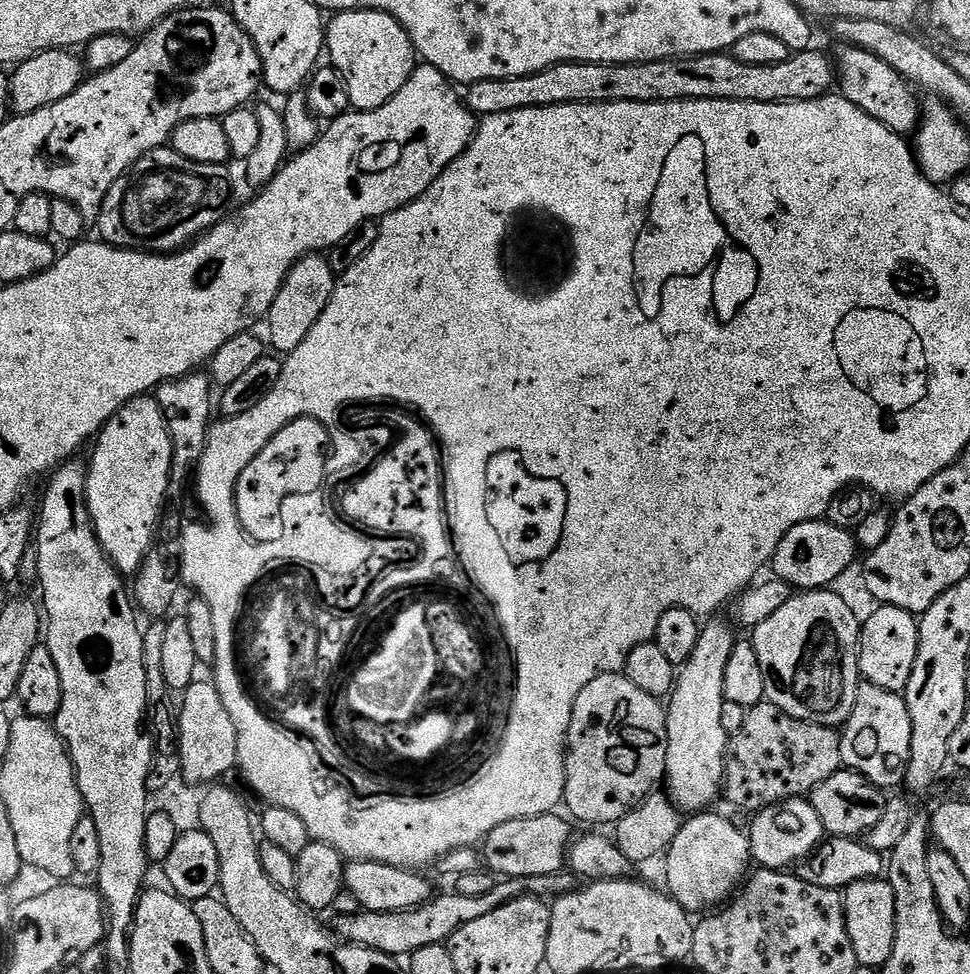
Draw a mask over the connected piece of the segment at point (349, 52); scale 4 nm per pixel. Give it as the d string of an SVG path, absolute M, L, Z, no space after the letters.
M338 12L326 24L326 56L346 82L349 105L357 112L372 112L378 106L390 102L418 67L418 57L404 27L385 12Z

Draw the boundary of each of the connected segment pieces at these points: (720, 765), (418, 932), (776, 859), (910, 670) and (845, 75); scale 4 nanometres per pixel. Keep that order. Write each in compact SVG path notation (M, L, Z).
M712 618L700 629L698 646L694 646L694 654L679 669L676 686L672 690L670 699L666 704L668 714L668 745L666 746L666 795L677 808L688 814L703 813L711 809L716 796L721 795L724 787L724 759L728 756L728 742L730 732L724 729L724 675L726 674L726 662L730 662L732 645L731 623L723 624L722 621Z
M557 874L555 876L514 876L501 879L494 886L494 890L487 894L477 894L470 898L467 894L449 891L449 896L433 895L422 906L402 910L401 912L366 912L359 911L352 916L341 916L335 922L334 932L341 941L357 944L359 948L378 950L382 954L393 958L411 958L414 950L422 950L422 946L435 944L447 945L448 939L462 926L467 926L477 918L490 914L490 910L498 910L511 900L522 899L524 896L539 896L541 898L555 898L565 896L568 892L575 892L578 888L577 877L571 874Z
M811 799L783 800L764 808L751 817L752 829L747 829L751 859L764 870L788 870L808 859L825 839L822 818L814 811Z
M882 604L873 607L873 612L863 617L860 625L860 674L861 677L867 683L873 684L874 686L882 686L882 690L890 690L891 692L903 693L904 689L908 687L910 682L910 674L914 674L914 658L918 658L918 642L920 641L920 626L917 617L913 613L907 612L906 610L898 610L894 606L889 604Z
M840 46L837 49L836 56L834 55L834 67L839 95L854 102L854 106L870 114L870 118L882 122L891 132L915 133L922 119L922 104L921 101L916 101L916 96L912 93L913 85L903 80L893 68L886 66L882 58L866 54L866 50L847 46Z

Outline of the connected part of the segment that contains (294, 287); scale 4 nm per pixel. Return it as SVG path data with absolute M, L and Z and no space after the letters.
M320 254L304 256L292 267L290 274L286 274L278 290L278 298L274 298L266 317L266 340L271 347L273 344L277 348L277 353L287 354L302 346L302 338L306 338L306 334L310 334L310 329L314 327L314 322L322 318L322 310L326 310L326 302L330 302L330 294L334 294L337 279L337 273L330 270L327 259Z

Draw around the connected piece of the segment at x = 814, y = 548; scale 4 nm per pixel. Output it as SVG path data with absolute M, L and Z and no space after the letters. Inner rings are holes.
M821 518L802 522L778 542L778 550L772 555L770 565L775 579L784 580L796 590L824 590L832 584L856 560L858 547L853 533L842 530Z

